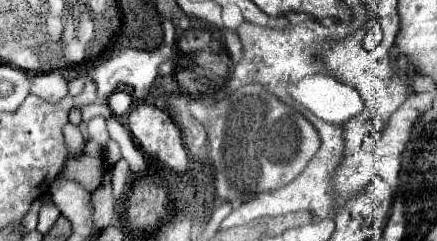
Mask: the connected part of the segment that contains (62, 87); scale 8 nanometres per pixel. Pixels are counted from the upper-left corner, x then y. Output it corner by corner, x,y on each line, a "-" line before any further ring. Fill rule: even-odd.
54,70
48,73
42,73
42,75
36,75
32,79
32,85
30,85
30,93
32,95
38,95
46,101
58,101
66,95
66,87
68,87
68,81
64,79
64,76
60,70

